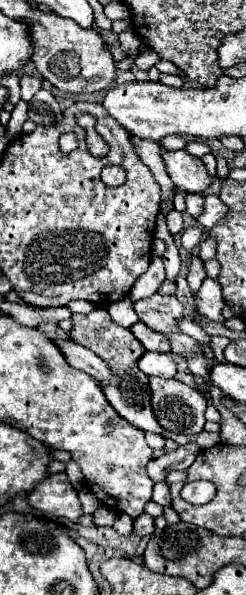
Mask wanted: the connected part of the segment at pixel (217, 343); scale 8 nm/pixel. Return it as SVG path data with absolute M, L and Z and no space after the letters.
M212 336L212 350L214 350L214 356L218 362L224 362L224 348L228 346L228 338L222 338L222 336Z

